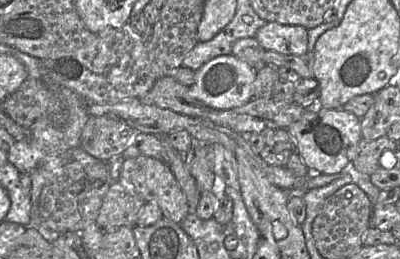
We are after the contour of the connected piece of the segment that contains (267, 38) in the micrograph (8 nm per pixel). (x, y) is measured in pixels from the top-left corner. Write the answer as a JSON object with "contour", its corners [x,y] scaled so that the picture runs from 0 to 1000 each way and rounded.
{"contour":[[[668,85],[643,120],[638,151],[665,197],[753,216],[768,205],[770,112],[748,97]]]}

